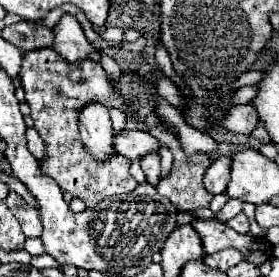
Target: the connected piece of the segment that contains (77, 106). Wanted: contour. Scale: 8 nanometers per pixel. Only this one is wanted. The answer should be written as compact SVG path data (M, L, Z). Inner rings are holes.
M49 47L23 51L23 59L25 61L19 71L21 87L25 91L25 101L31 107L35 129L47 149L47 161L41 161L43 171L57 181L61 191L69 191L73 197L83 199L87 207L95 207L99 201L115 193L131 193L137 187L137 181L129 175L129 159L117 155L107 163L91 163L91 159L87 159L87 151L83 151L83 143L79 143L77 117L85 105L101 103L107 109L149 109L151 121L157 121L153 97L153 93L157 93L155 83L145 77L149 81L149 89L145 89L145 85L141 85L143 75L137 71L123 71L119 81L109 81L99 61L79 59L69 63Z

